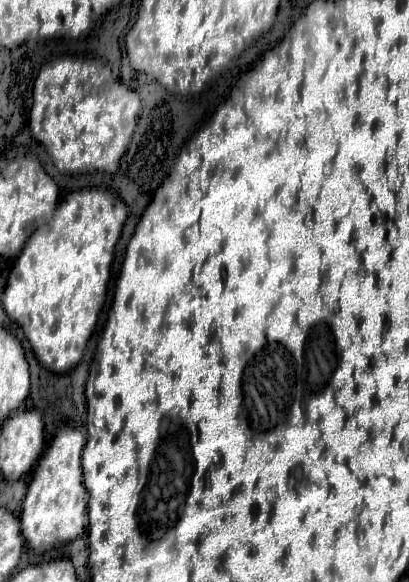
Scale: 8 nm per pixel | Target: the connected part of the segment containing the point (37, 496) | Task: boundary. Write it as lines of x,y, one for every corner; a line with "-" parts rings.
59,425
53,441
49,441
43,457
37,461
27,495
21,509
21,533
37,553
51,549
59,543
69,543
83,535
87,521
87,501
89,493
81,477
81,451
85,445
85,435
71,425

